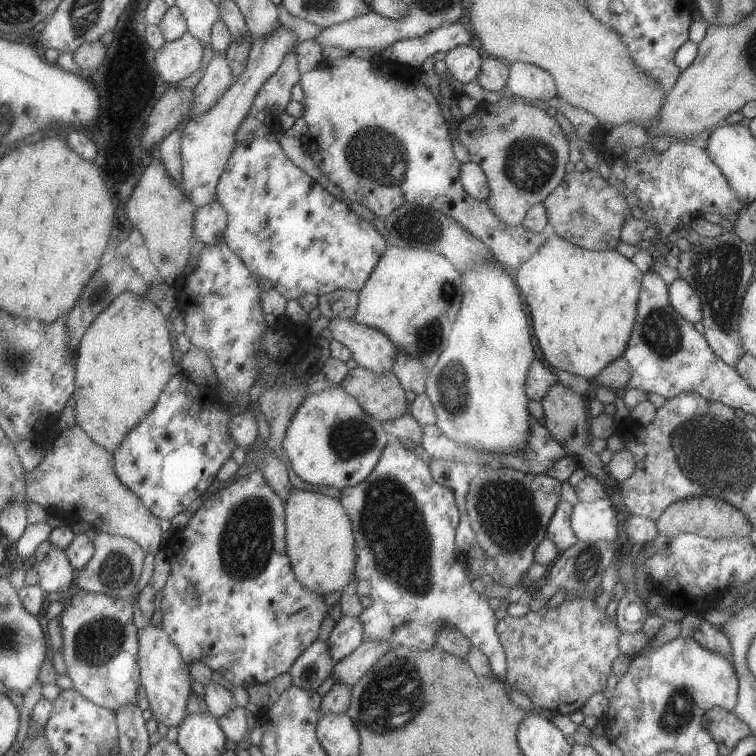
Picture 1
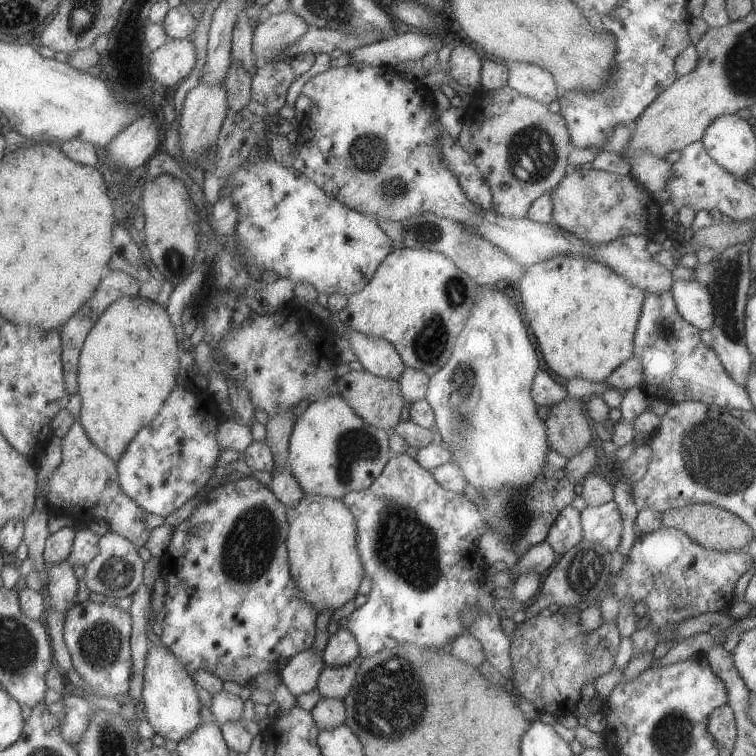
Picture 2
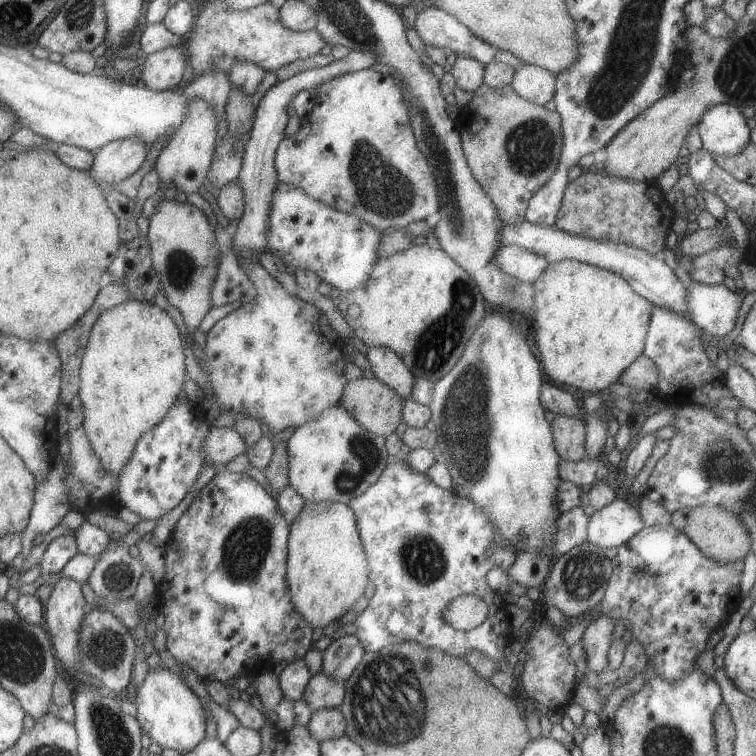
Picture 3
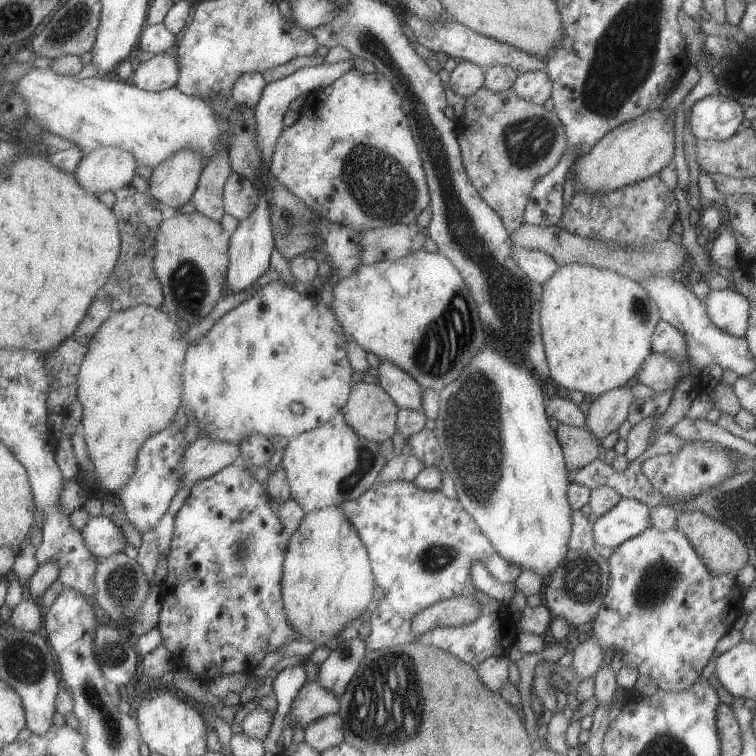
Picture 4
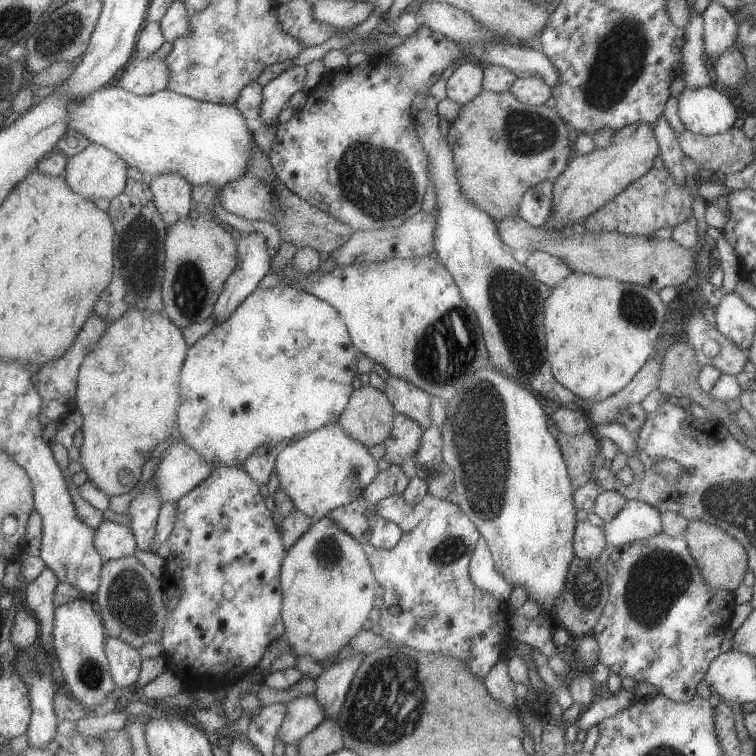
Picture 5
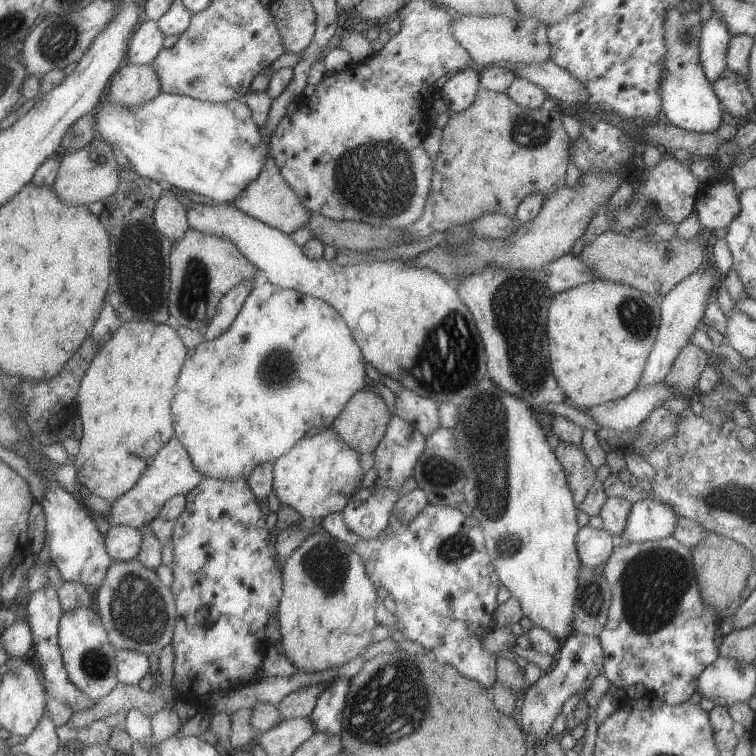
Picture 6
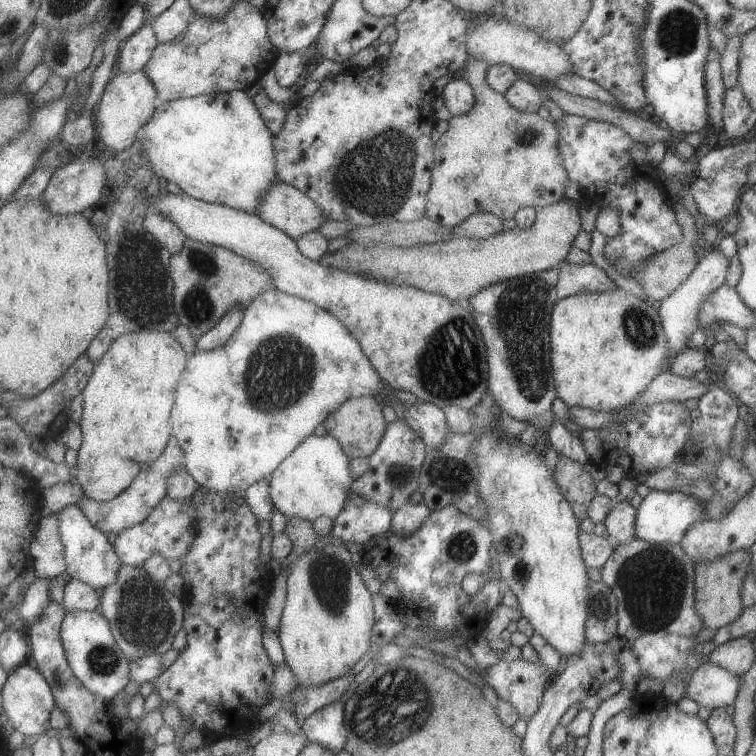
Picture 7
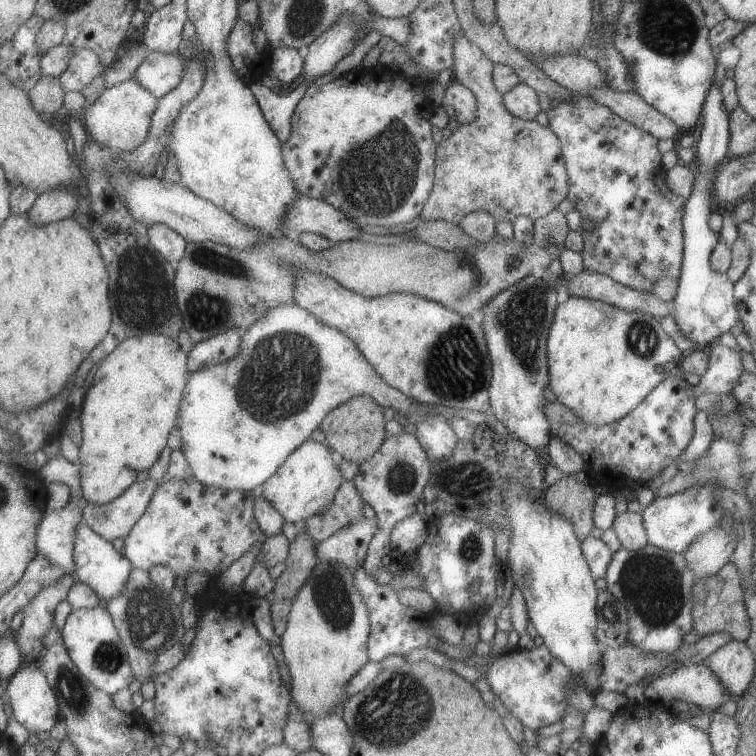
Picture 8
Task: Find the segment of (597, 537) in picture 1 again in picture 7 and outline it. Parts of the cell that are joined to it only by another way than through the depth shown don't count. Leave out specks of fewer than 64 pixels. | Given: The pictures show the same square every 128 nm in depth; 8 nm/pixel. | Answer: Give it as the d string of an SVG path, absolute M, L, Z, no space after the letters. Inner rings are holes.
M650 489L648 494L641 499L639 507L635 511L635 537L651 544L671 543L678 545L683 532L691 524L705 520L703 500L679 491L668 492Z

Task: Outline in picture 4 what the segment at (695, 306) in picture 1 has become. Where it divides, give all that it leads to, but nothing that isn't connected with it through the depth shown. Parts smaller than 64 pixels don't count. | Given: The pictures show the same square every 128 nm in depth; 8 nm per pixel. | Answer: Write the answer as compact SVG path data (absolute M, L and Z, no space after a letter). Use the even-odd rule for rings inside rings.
M727 286L724 289L710 290L702 303L713 326L725 334L744 338L751 306L743 294L732 286Z

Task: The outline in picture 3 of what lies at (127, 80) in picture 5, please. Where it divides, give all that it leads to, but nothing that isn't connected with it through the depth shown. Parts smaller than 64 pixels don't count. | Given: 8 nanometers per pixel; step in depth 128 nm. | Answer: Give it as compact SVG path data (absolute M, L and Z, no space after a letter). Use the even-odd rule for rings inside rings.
M179 45L148 54L139 84L152 91L176 88L183 74L188 73L187 57Z

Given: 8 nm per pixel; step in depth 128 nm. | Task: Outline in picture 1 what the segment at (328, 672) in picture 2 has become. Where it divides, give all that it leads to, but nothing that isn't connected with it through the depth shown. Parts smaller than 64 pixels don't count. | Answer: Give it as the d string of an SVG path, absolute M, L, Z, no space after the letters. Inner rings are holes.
M378 639L363 640L345 659L335 663L332 674L335 682L339 681L346 686L352 687L365 672L379 659L385 655L391 646L386 641Z

